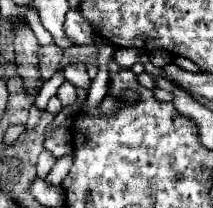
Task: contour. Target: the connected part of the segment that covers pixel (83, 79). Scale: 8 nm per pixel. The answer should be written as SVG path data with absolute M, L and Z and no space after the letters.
M74 62L74 64L66 64L64 66L64 74L66 74L66 80L72 82L76 88L82 88L82 90L90 90L90 76L86 72L86 66L80 64L80 62Z

